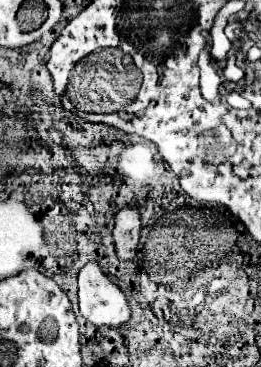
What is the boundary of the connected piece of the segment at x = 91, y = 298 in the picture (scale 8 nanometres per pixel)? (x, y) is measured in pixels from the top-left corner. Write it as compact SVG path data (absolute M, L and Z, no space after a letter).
M87 262L79 272L79 310L95 326L123 326L131 320L131 308L123 290L111 282L99 262Z

